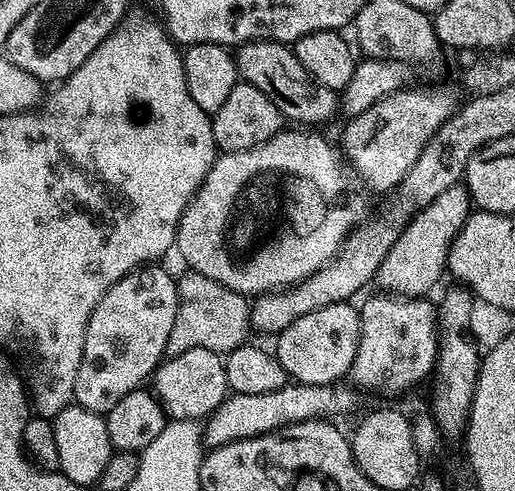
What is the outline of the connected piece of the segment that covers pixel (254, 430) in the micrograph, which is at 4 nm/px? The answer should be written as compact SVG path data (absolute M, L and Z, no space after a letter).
M295 382L286 383L276 392L231 394L207 418L204 443L207 448L216 448L244 438L272 433L296 422L340 419L336 417L356 412L362 403L362 397L363 394L355 386L346 383L320 385Z

